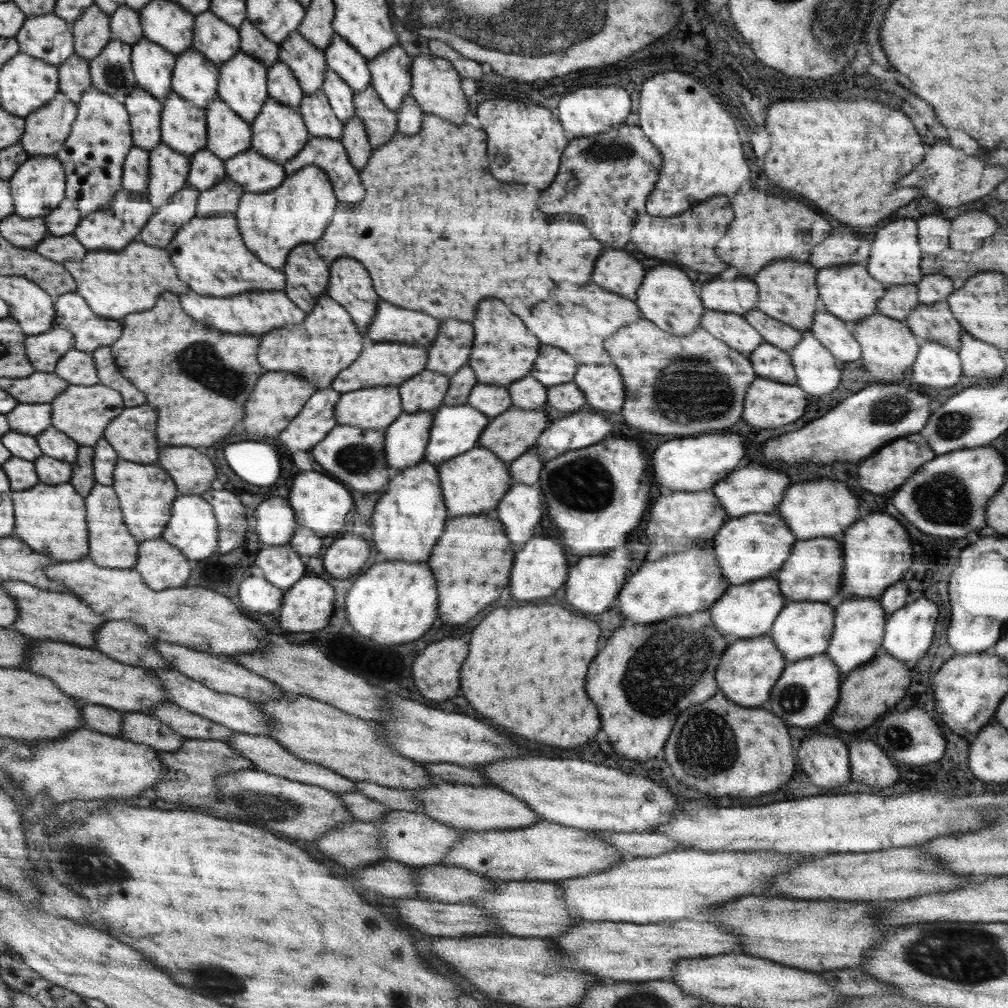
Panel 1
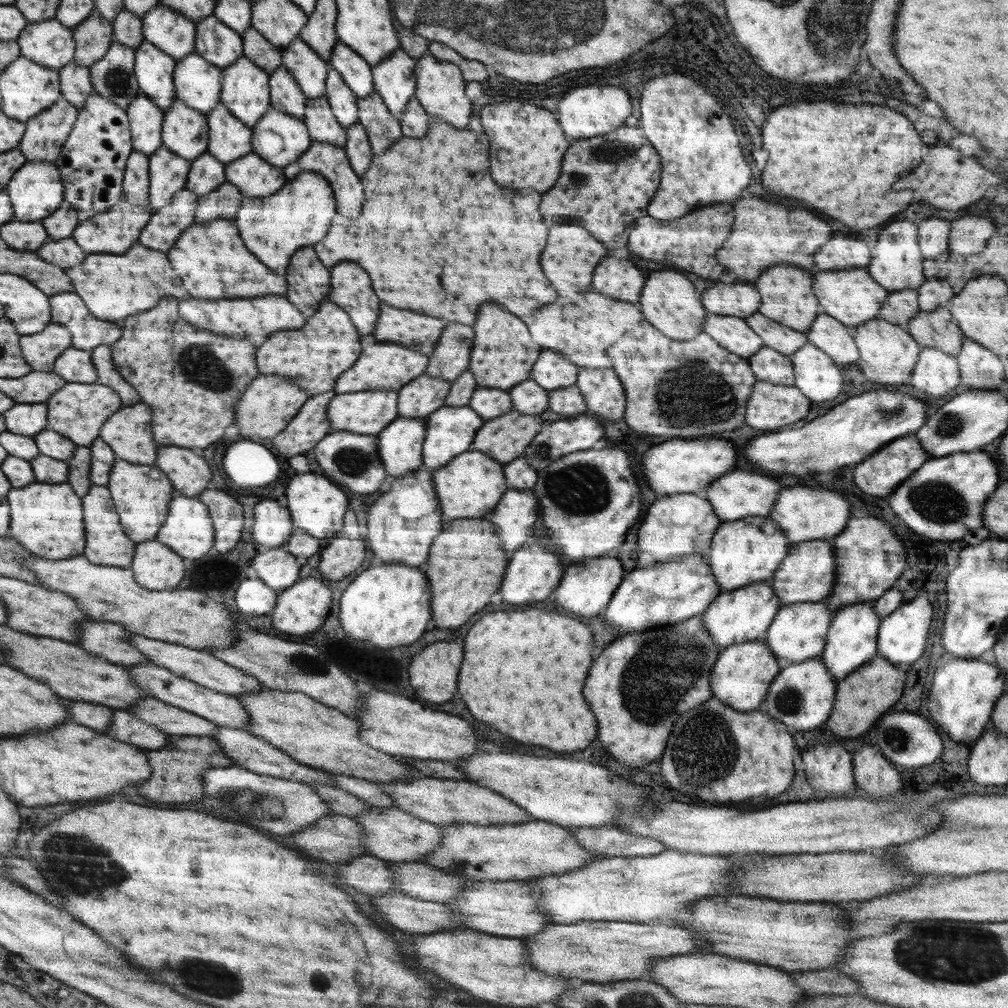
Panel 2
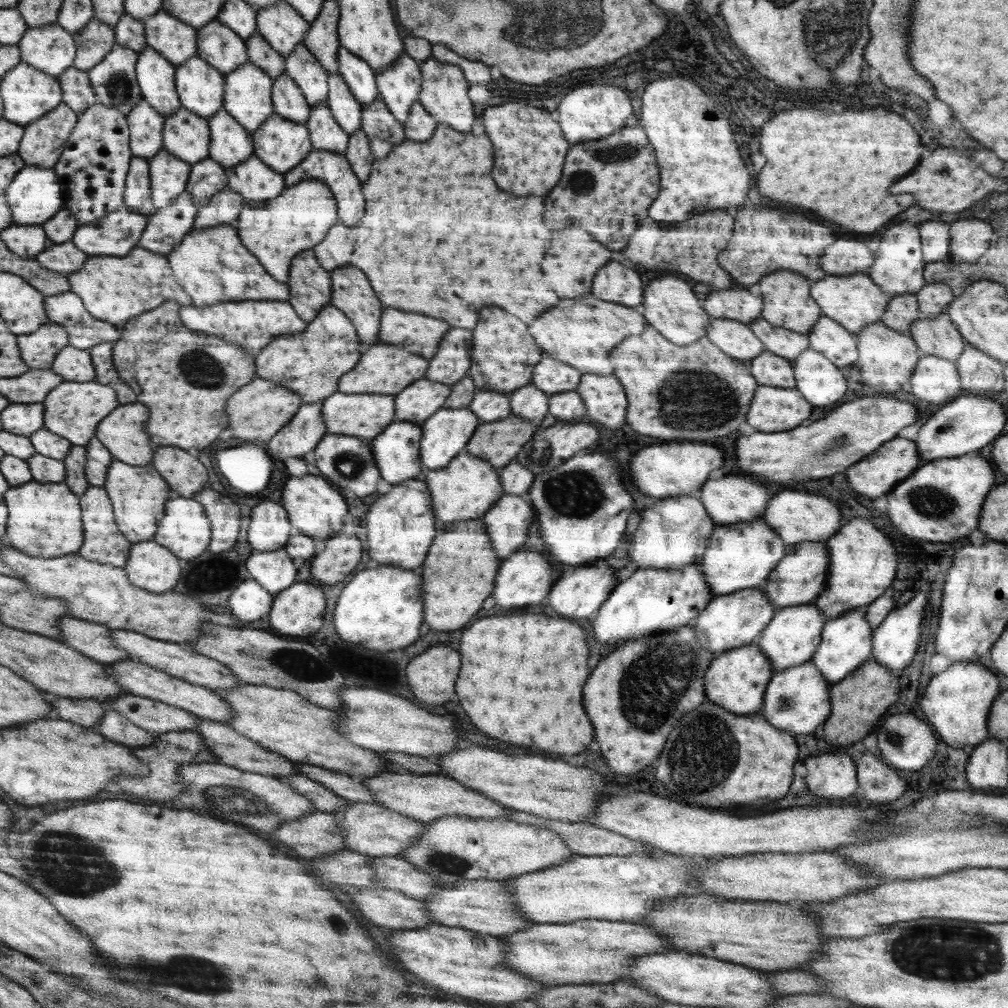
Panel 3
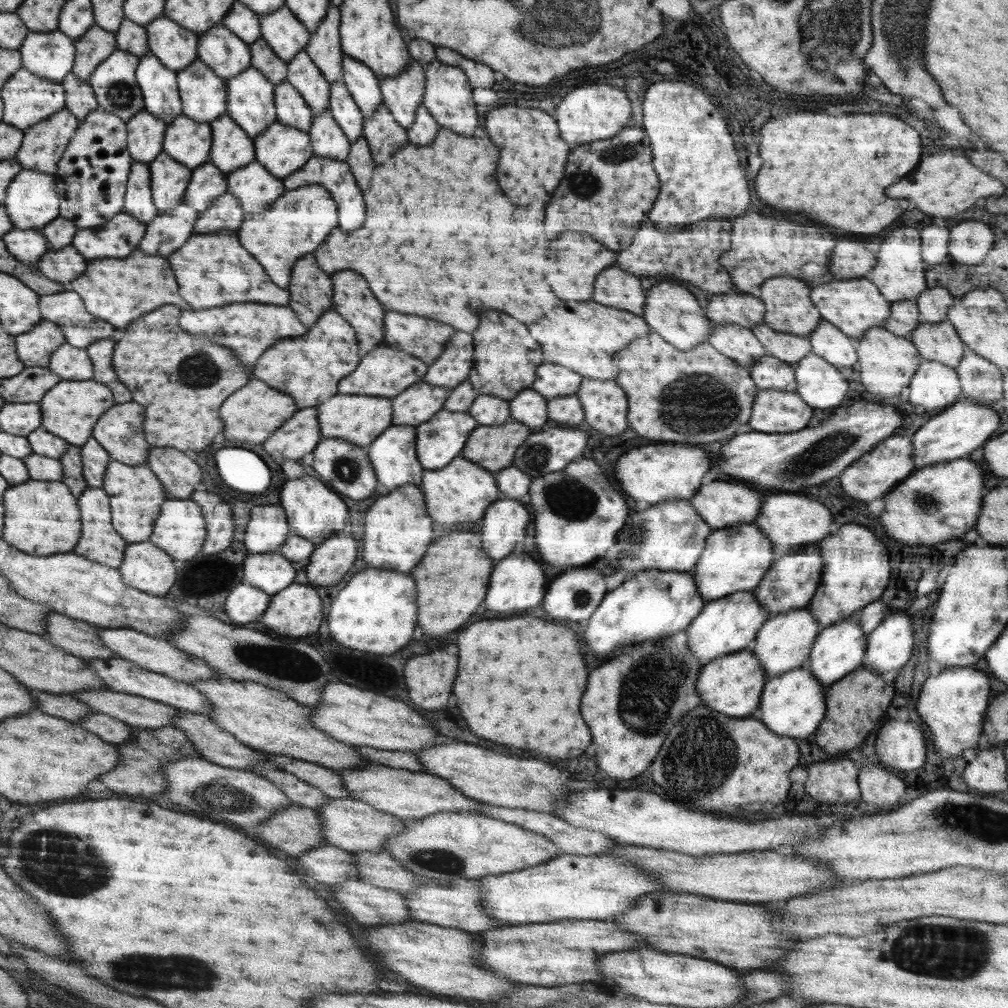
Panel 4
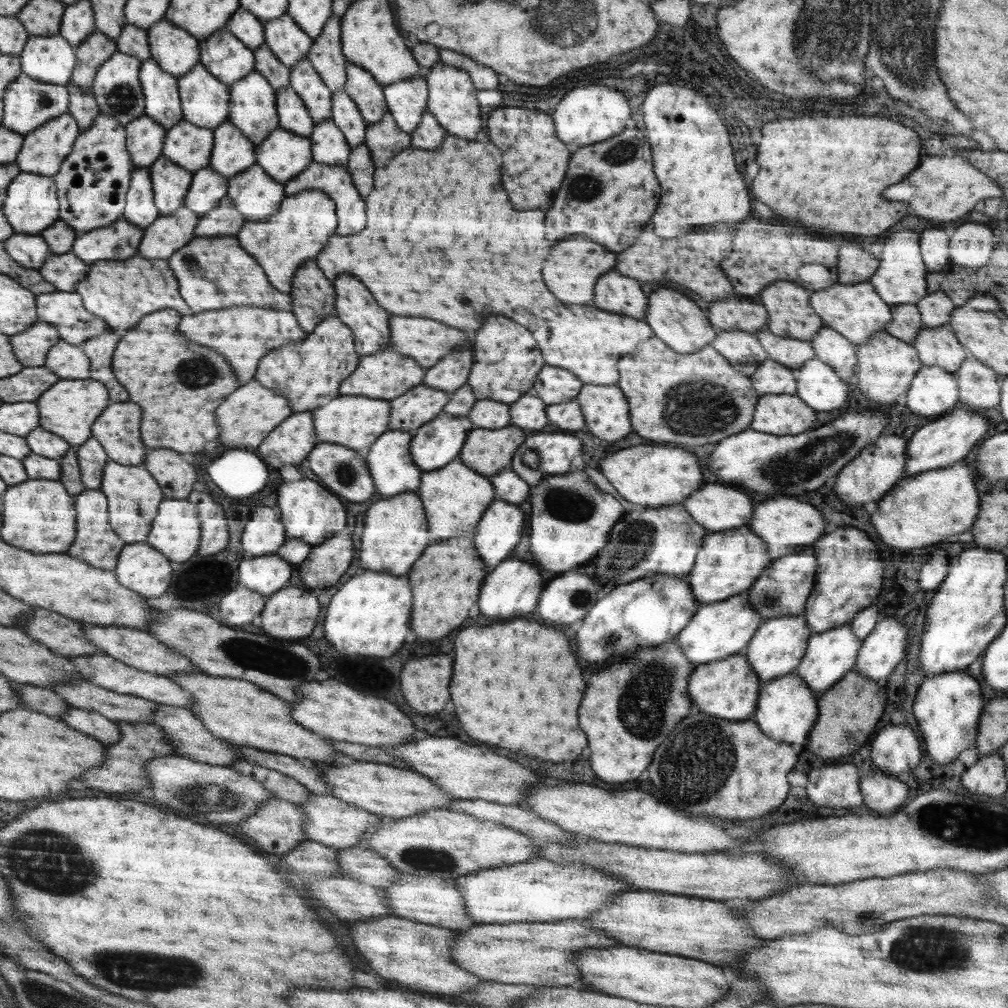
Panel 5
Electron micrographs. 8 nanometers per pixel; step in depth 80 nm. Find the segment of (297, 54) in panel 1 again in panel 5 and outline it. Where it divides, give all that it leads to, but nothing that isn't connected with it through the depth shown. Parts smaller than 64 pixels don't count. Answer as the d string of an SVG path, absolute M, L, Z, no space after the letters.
M306 57L290 68L290 86L309 109L316 123L331 118L331 92Z

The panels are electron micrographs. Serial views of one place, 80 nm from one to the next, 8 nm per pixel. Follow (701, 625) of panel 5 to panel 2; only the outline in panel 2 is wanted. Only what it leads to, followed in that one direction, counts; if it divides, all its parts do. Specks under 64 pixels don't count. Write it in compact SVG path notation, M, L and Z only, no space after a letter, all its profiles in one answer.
M760 582L730 592L720 592L702 616L706 630L714 639L716 648L721 652L734 644L762 639L780 606L782 606L780 599L776 596L771 584Z

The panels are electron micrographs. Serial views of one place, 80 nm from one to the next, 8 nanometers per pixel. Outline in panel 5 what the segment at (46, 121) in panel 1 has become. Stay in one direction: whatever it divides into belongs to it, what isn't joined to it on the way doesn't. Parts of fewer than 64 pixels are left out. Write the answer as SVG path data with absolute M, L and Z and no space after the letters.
M69 112L26 133L16 163L21 172L54 177L60 165L71 153L76 138L81 134L77 119Z

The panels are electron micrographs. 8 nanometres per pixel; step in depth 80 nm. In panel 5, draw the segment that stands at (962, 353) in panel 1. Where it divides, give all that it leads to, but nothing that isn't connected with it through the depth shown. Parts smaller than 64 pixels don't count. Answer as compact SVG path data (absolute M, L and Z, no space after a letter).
M967 355L955 372L959 400L971 410L994 408L1001 399L1001 378L987 364Z

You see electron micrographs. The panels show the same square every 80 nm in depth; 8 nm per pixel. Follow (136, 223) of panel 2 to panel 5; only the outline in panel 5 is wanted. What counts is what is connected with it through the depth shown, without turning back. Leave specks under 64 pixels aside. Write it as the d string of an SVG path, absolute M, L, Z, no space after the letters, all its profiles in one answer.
M122 216L112 226L77 235L72 252L88 264L110 258L126 260L138 254L142 234L144 230Z

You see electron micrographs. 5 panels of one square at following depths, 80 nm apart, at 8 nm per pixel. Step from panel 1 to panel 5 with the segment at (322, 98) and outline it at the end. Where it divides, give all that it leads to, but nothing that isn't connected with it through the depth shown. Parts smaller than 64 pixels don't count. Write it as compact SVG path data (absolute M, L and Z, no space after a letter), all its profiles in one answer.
M331 118L316 123L309 139L312 141L314 161L328 166L346 166L351 148Z

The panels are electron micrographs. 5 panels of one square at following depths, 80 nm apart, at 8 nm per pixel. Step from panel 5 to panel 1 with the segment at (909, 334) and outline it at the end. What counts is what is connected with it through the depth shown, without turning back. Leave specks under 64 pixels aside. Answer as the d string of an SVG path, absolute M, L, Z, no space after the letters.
M903 284L887 287L884 296L878 299L877 312L891 319L906 322L905 318L919 304L918 287L915 284Z

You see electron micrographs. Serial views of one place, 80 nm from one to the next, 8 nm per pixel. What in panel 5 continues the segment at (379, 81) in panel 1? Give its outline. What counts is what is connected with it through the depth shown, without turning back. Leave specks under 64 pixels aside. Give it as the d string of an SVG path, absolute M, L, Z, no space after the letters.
M418 75L384 86L385 102L389 105L398 128L411 134L428 110L429 87L425 77Z

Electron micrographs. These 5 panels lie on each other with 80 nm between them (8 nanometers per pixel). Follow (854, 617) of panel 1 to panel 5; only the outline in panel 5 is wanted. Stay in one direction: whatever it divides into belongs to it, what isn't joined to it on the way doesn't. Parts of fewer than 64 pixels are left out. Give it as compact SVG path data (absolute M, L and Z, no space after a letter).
M849 624L840 625L821 633L814 633L808 641L808 647L794 673L810 687L814 694L821 696L833 687L856 664L858 651L862 647L860 640Z

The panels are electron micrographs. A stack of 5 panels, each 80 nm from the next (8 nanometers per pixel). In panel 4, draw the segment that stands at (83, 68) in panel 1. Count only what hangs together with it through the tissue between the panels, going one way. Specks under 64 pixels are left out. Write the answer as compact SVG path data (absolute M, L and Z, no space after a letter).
M70 71L60 82L65 89L66 109L81 122L88 113L98 109L93 88L88 82L80 80L73 71Z

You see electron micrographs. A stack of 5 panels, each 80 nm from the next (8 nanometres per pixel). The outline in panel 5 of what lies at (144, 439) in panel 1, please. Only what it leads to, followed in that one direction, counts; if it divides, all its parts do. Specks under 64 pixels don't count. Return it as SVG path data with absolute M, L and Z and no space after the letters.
M134 402L112 404L94 424L94 438L106 444L110 460L120 464L142 464L146 446L140 440L142 408Z

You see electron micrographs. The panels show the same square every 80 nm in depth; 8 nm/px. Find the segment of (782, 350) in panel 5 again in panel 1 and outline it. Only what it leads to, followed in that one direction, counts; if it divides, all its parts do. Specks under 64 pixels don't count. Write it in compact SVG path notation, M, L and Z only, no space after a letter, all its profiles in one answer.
M758 309L746 311L744 314L746 322L751 324L762 336L766 343L773 344L788 352L802 340L802 331L784 324Z

